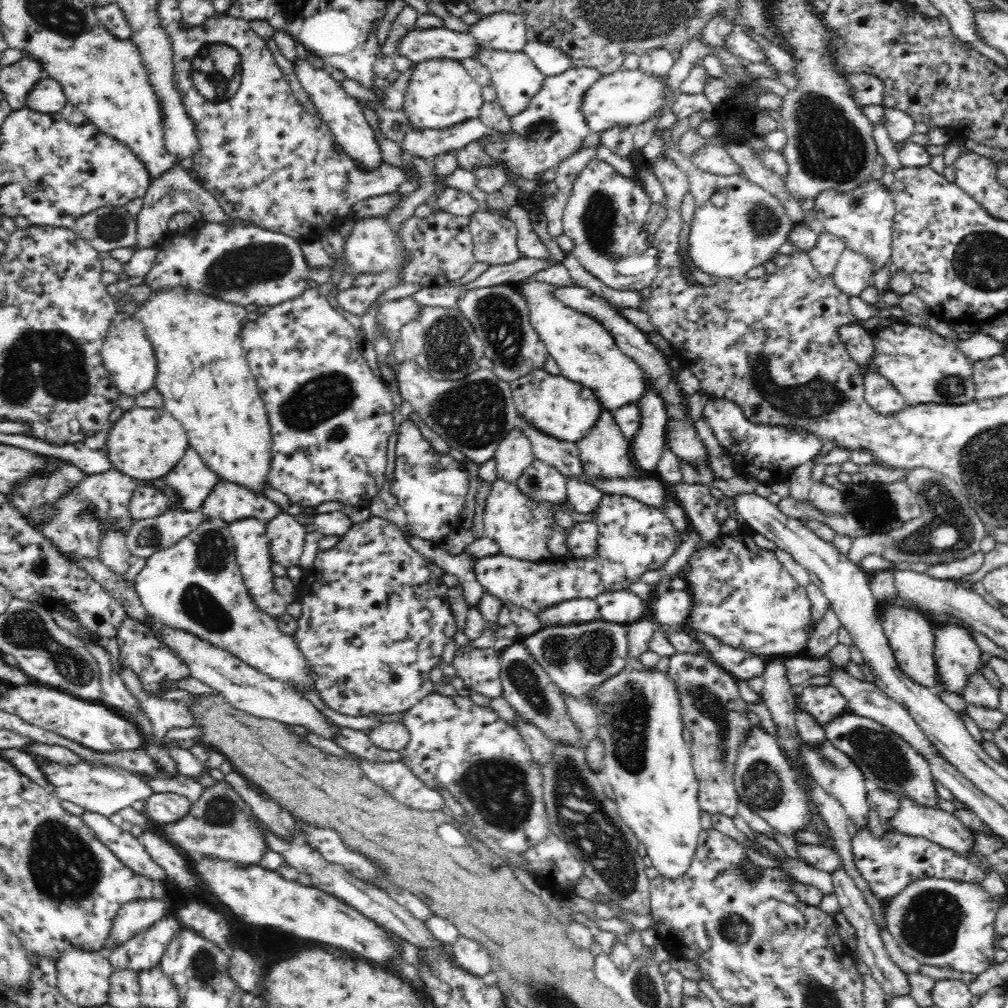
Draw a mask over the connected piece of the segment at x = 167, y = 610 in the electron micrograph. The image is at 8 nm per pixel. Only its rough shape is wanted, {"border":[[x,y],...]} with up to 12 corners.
{"border":[[231,523],[136,575],[147,614],[305,697],[308,661],[250,599]]}

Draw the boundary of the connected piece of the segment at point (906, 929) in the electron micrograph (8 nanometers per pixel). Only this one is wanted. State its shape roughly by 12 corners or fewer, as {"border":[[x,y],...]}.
{"border":[[920,878],[885,921],[921,965],[981,976],[1000,908],[979,883]]}

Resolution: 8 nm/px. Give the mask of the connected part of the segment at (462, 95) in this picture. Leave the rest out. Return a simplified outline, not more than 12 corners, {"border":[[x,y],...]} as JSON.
{"border":[[458,60],[412,65],[402,97],[413,126],[480,116],[482,88]]}

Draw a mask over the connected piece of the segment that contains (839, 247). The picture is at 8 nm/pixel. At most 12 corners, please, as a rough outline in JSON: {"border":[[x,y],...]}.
{"border":[[824,231],[807,251],[813,267],[831,276],[847,246]]}

